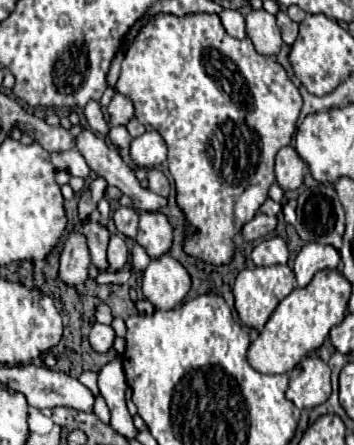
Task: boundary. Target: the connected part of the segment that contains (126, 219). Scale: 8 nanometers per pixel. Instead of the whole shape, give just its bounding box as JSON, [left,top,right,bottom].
[114,206,138,238]

